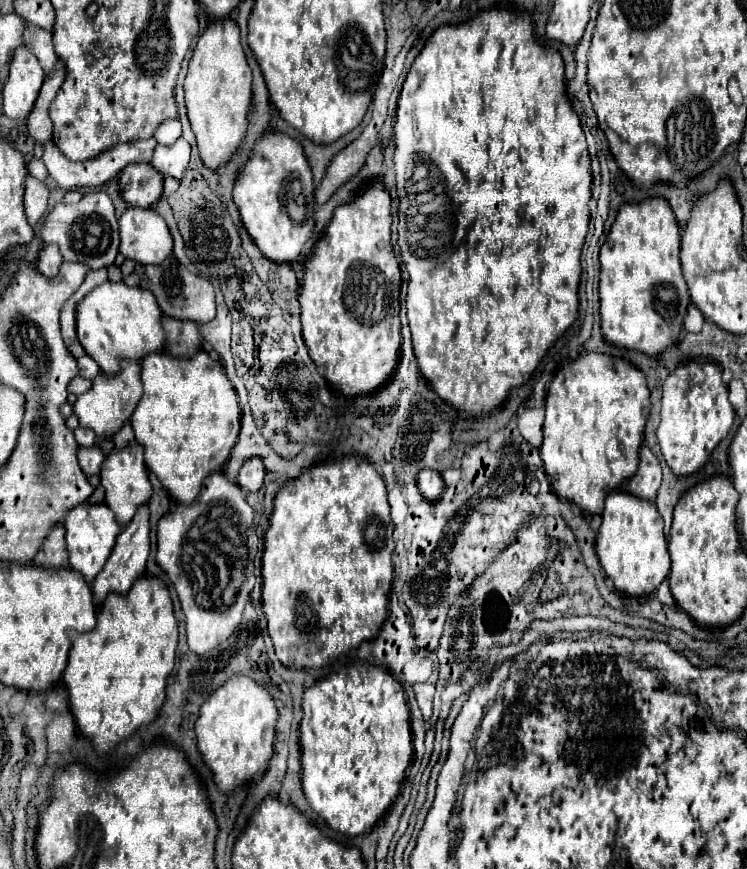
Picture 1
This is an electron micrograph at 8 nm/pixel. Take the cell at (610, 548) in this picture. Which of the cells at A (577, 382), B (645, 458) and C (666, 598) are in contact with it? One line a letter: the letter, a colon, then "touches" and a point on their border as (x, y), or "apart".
A: touches (606, 498)
B: touches (636, 496)
C: touches (659, 586)

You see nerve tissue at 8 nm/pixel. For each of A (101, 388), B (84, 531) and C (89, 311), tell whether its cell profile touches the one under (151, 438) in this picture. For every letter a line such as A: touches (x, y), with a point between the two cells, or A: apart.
A: touches (141, 389)
B: apart
C: touches (150, 353)

